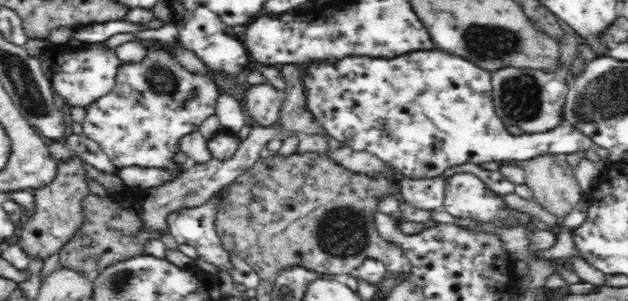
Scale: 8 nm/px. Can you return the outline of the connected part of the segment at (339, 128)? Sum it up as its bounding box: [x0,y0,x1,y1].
[303,49,595,180]

